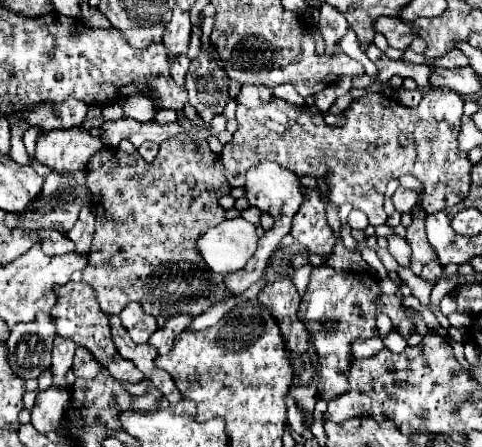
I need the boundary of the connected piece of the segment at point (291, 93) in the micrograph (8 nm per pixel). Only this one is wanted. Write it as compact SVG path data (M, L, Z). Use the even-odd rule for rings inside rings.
M289 83L276 86L274 88L274 96L275 98L283 99L285 101L293 101L295 105L303 105L303 103L305 103L305 101L297 95L297 91L293 85Z

